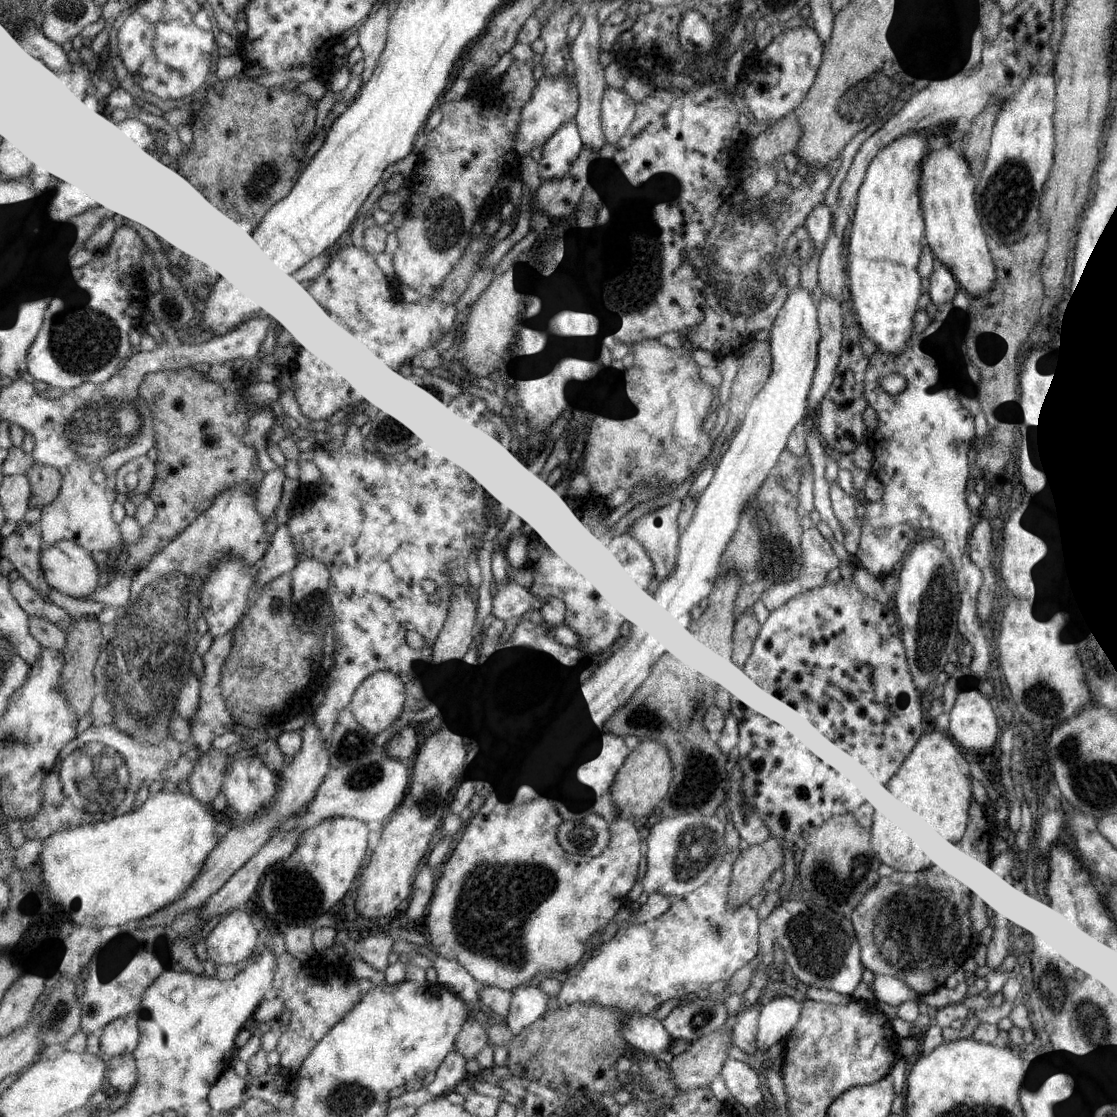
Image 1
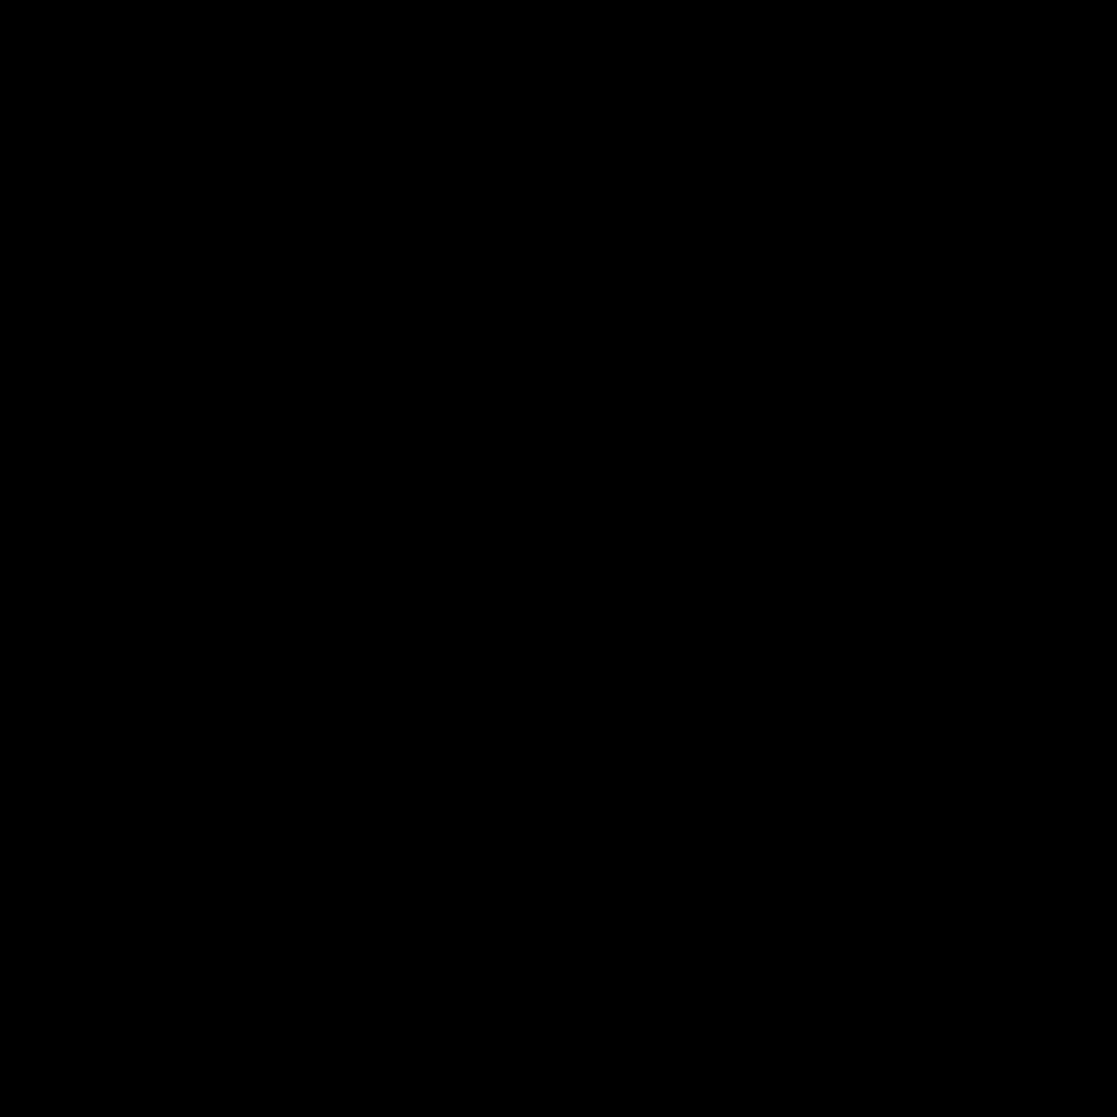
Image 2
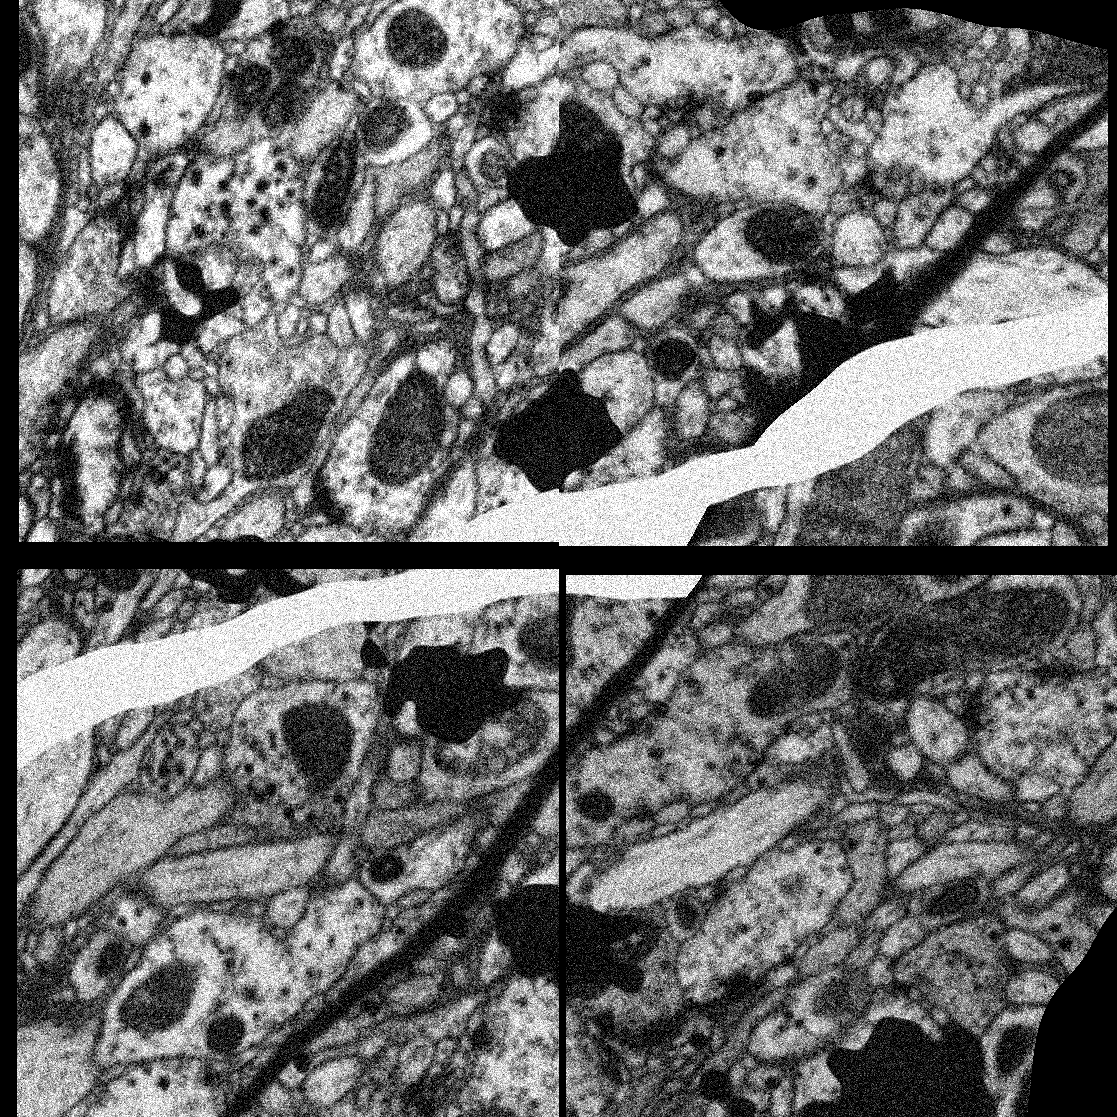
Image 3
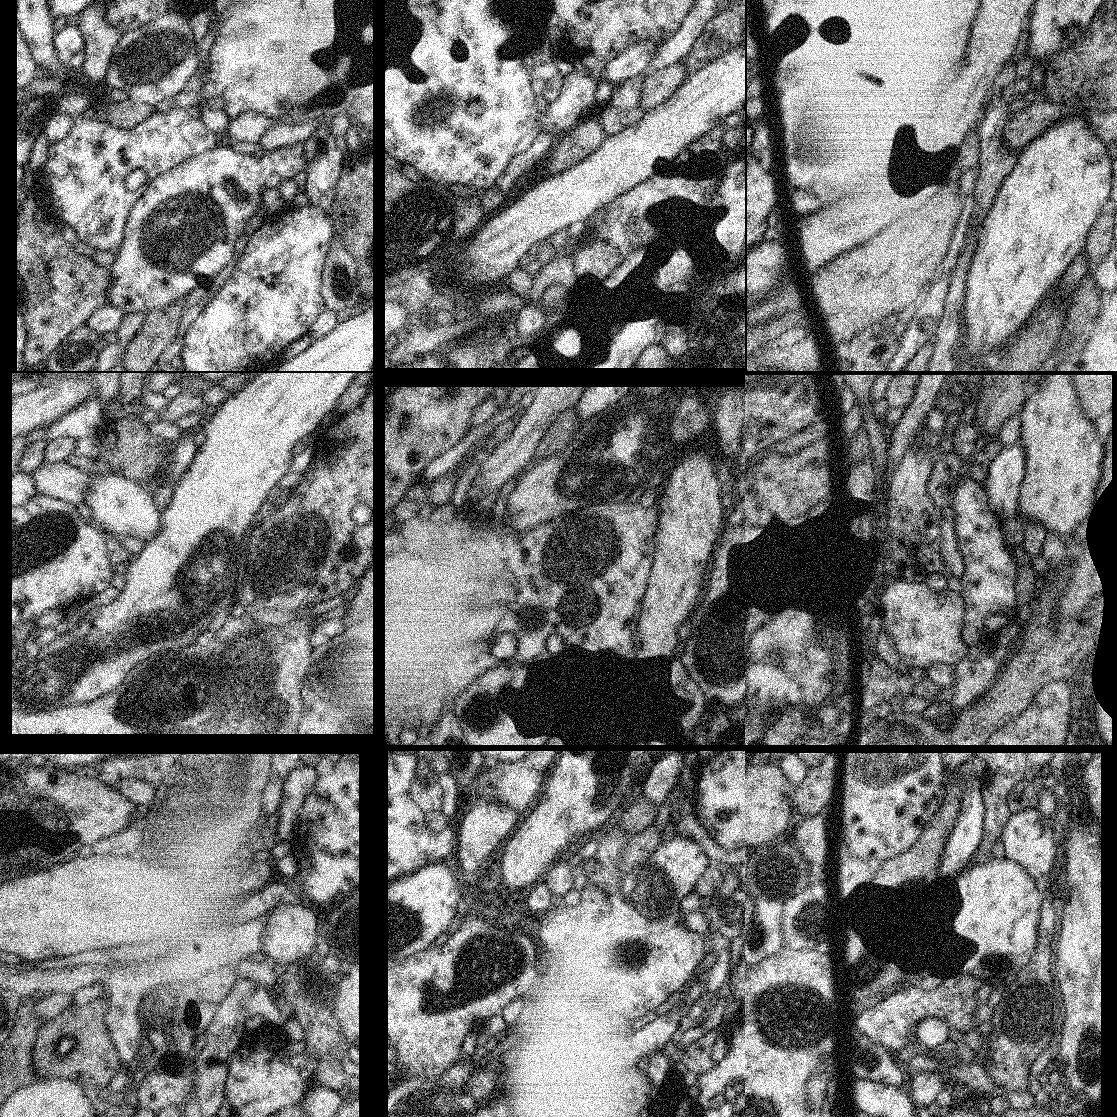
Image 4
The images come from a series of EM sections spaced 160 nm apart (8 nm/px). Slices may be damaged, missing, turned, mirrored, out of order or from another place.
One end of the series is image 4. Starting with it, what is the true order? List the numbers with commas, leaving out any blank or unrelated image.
4, 3, 1

